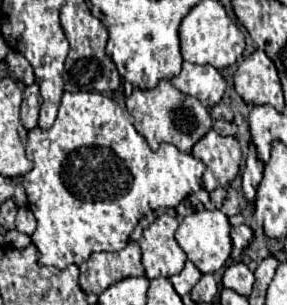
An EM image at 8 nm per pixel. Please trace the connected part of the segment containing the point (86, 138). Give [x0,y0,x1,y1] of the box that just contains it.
[22,91,206,269]

